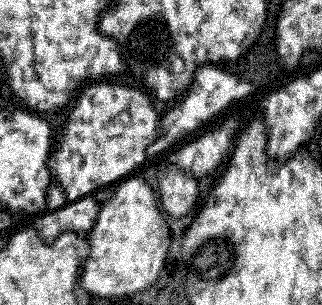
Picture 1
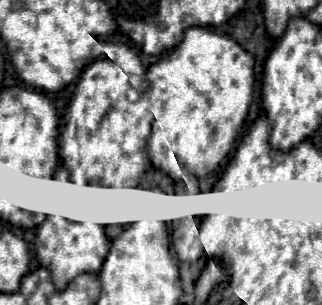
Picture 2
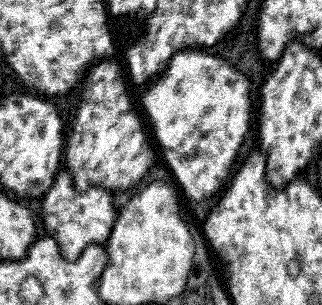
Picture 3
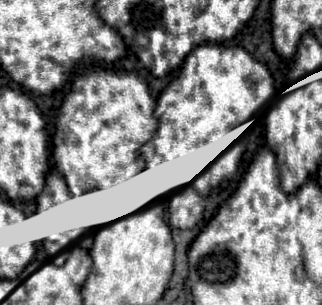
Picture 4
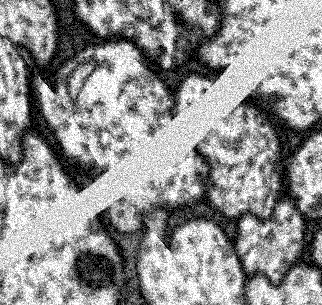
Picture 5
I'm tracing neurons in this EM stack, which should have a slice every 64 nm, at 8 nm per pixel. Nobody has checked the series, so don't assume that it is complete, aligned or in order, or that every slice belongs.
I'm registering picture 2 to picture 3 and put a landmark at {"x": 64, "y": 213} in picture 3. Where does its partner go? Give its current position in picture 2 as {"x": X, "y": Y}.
{"x": 58, "y": 244}

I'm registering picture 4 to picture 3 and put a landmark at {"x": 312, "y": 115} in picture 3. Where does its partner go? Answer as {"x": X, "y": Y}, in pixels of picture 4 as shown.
{"x": 314, "y": 107}

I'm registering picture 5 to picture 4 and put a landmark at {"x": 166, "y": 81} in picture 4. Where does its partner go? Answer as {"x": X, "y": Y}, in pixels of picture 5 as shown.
{"x": 161, "y": 76}

